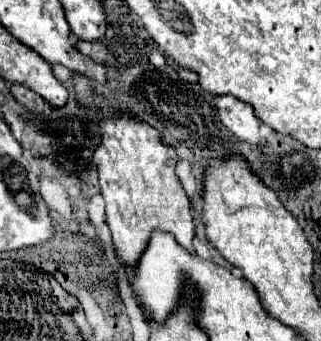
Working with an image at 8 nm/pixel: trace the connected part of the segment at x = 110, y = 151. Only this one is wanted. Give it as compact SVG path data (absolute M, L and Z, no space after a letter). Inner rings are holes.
M101 116L99 130L101 140L93 152L93 162L99 172L101 194L105 198L105 222L111 230L113 244L119 260L127 266L135 266L139 254L147 246L151 230L167 230L177 242L193 252L193 214L191 202L181 188L175 174L177 150L161 140L157 128L147 122L139 122L135 116Z

